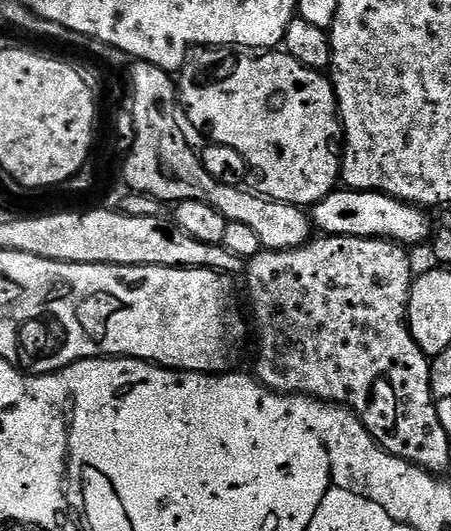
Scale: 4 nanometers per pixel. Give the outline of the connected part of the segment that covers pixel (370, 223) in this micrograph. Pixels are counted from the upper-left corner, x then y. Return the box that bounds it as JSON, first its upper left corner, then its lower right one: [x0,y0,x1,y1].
[308,189,432,245]

